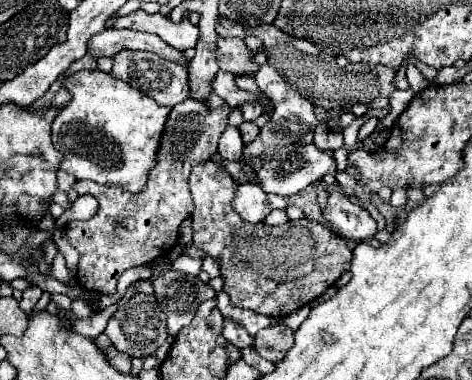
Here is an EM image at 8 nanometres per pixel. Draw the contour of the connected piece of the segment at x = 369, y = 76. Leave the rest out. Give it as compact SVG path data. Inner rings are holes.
M221 17L217 31L221 37L245 39L247 35L253 35L261 39L265 55L267 55L267 63L271 63L271 67L275 67L283 75L283 79L287 79L287 83L291 83L291 87L299 91L299 95L303 95L305 99L311 99L311 103L323 109L335 109L335 107L341 107L343 103L351 103L351 105L361 103L367 109L387 109L389 95L397 89L395 69L391 71L391 67L387 65L371 65L371 63L359 63L359 65L349 63L347 67L339 67L335 63L335 57L321 51L315 43L307 39L291 37L283 33L281 29L277 29L275 25L263 25L263 27L255 27L255 31L247 31L241 27L241 23Z

